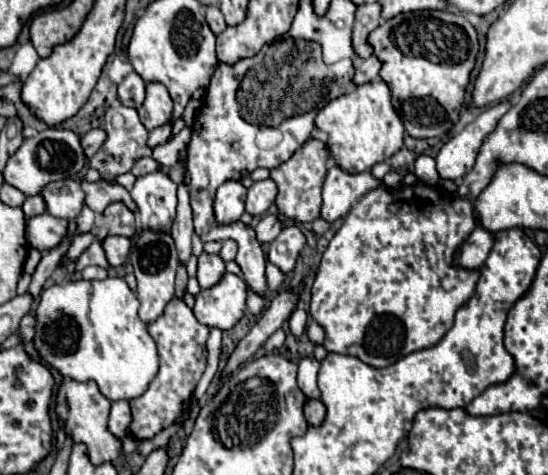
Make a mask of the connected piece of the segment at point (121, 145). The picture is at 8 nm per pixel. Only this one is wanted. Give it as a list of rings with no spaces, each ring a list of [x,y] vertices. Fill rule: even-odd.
[[[116,102],[114,106],[110,106],[106,110],[106,118],[104,118],[104,132],[106,132],[106,142],[102,144],[102,148],[90,158],[90,166],[96,168],[100,172],[100,176],[104,180],[114,180],[114,176],[128,172],[132,162],[142,158],[142,156],[150,156],[152,150],[146,146],[146,136],[148,130],[142,126],[142,122],[138,120],[138,114],[134,108],[128,108],[120,102]]]

